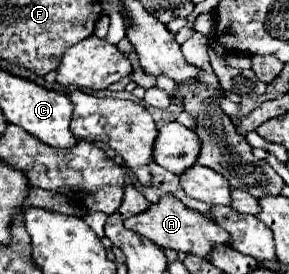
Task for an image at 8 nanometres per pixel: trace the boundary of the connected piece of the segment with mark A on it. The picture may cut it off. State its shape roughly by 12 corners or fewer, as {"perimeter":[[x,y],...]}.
{"perimeter":[[164,194],[124,226],[160,248],[208,258],[230,236]]}

